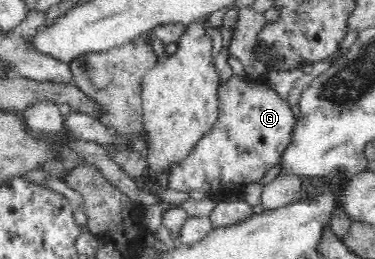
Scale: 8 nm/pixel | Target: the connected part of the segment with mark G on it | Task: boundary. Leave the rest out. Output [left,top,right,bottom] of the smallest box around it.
[167,74,297,192]

